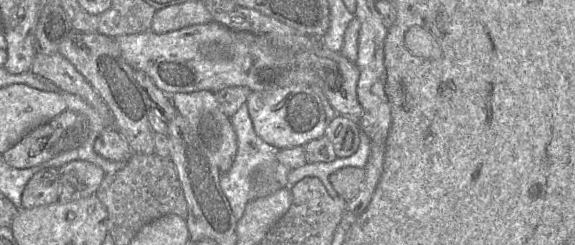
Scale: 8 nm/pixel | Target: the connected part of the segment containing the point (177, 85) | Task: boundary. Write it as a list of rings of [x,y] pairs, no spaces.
[[[210,22],[206,24],[197,24],[191,25],[179,30],[167,32],[164,34],[156,34],[149,31],[131,35],[122,35],[115,38],[117,43],[119,44],[121,56],[122,58],[134,69],[144,71],[154,82],[154,84],[162,90],[164,93],[168,95],[172,95],[175,93],[192,93],[202,90],[208,90],[211,92],[218,92],[227,87],[234,86],[246,86],[250,88],[252,91],[269,91],[277,88],[288,87],[292,85],[309,85],[316,86],[322,90],[324,93],[326,100],[330,104],[330,106],[341,116],[348,117],[352,120],[358,121],[362,114],[362,107],[357,99],[357,84],[359,79],[359,69],[357,65],[351,61],[349,61],[345,56],[343,56],[340,51],[334,52],[330,50],[326,50],[321,46],[312,51],[312,52],[285,52],[284,50],[278,50],[275,46],[273,46],[264,35],[257,35],[247,31],[234,31],[229,29],[228,27],[221,25],[217,22]]]

